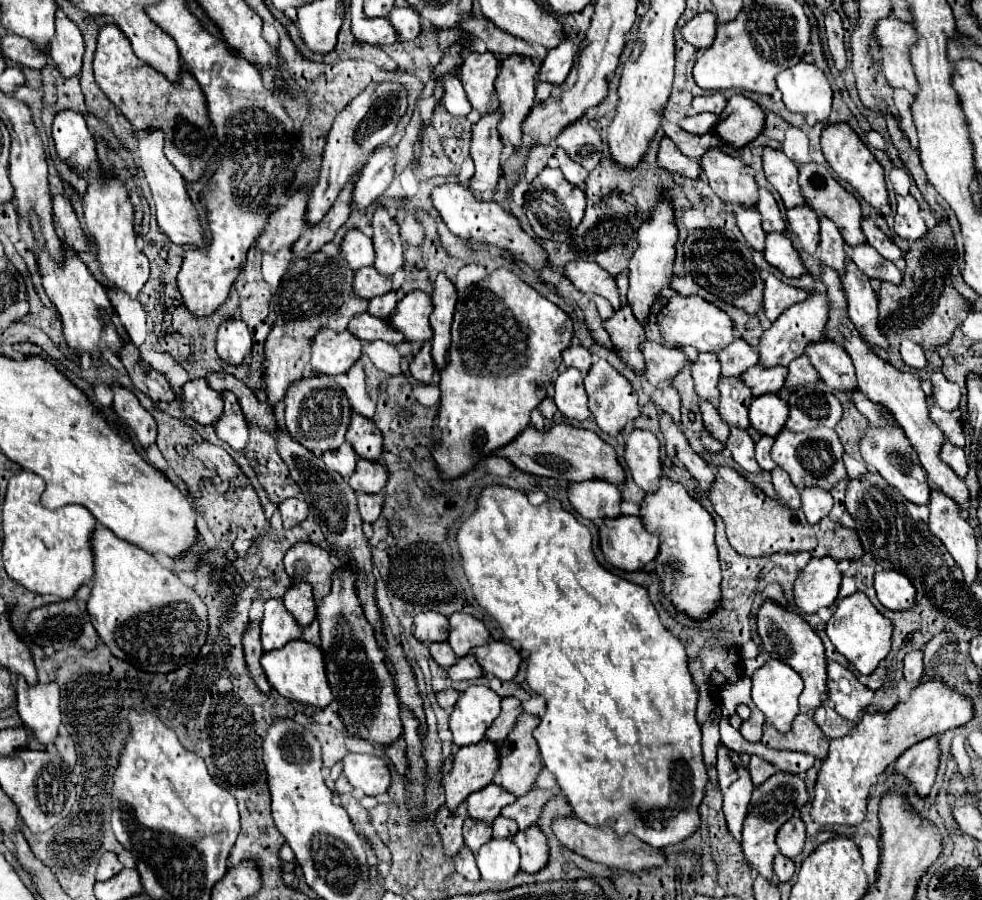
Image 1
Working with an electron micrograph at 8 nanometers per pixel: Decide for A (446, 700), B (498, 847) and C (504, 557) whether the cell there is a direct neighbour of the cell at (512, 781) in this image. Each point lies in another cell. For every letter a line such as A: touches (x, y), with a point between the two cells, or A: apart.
A: apart
B: apart
C: touches (536, 743)

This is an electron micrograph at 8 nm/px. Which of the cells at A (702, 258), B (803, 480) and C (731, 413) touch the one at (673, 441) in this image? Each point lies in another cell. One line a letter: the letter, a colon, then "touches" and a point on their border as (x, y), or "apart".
A: apart
B: apart
C: apart

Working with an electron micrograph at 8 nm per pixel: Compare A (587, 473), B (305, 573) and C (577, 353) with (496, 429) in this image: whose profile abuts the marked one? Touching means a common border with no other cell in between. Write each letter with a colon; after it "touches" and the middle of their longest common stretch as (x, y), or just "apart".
A: touches (510, 441)
B: apart
C: touches (563, 351)

